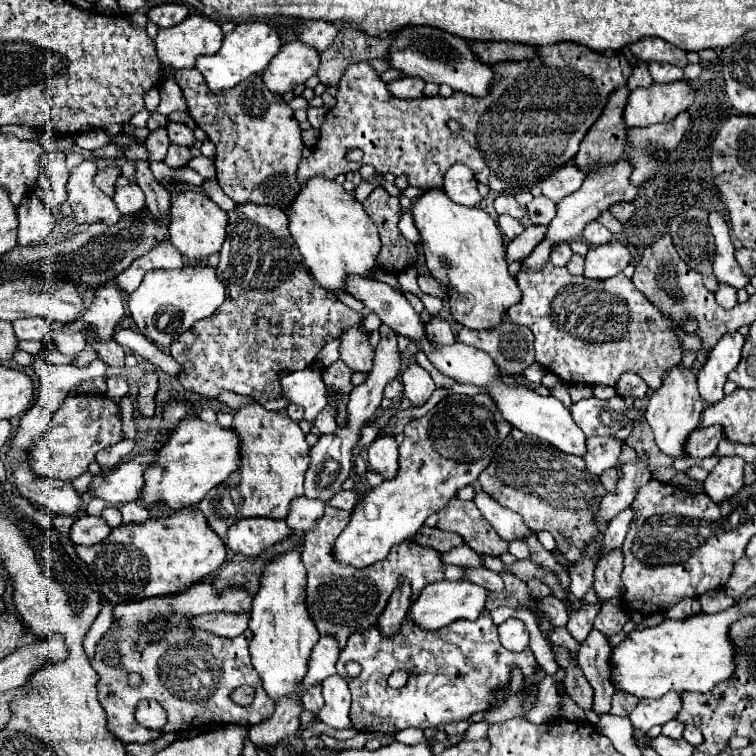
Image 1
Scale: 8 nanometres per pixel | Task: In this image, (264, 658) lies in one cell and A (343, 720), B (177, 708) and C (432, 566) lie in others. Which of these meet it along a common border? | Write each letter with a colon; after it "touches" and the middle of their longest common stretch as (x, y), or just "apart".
A: apart
B: touches (255, 668)
C: touches (305, 595)

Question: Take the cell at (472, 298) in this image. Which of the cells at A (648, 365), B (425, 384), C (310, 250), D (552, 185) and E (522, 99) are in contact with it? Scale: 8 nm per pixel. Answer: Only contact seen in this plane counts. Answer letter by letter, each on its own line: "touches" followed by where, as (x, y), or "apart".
A: touches (520, 296)
B: apart
C: apart
D: apart
E: touches (432, 187)

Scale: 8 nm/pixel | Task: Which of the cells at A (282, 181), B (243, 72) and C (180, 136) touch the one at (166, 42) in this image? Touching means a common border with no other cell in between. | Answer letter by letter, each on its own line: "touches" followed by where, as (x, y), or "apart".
A: touches (183, 68)
B: touches (210, 54)
C: apart

